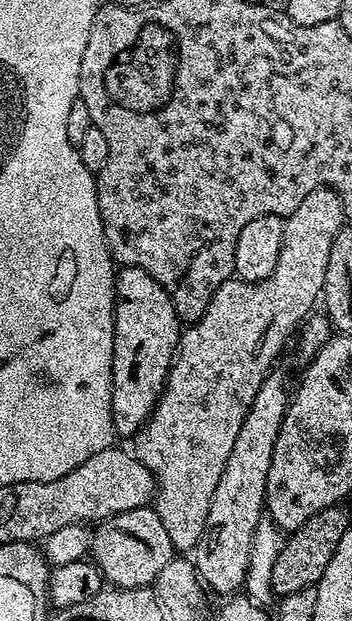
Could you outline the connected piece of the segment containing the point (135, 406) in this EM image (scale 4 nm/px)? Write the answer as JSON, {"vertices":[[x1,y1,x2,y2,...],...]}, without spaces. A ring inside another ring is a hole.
{"vertices":[[122,267,116,277,111,414,114,433,118,437,133,438,148,423,149,416,165,389,168,372,172,368,181,340,183,321,178,318,167,290,163,290,163,286,159,286,159,282,155,282,155,278,147,274,147,270]]}

